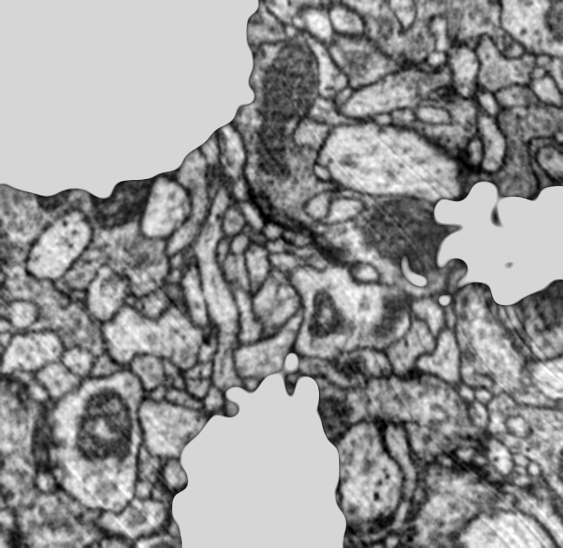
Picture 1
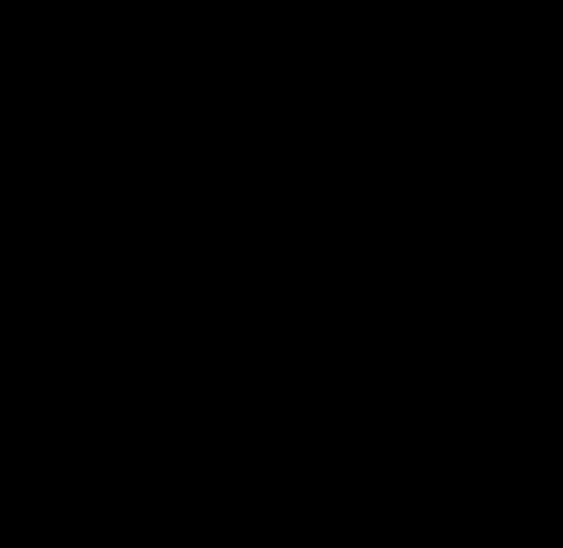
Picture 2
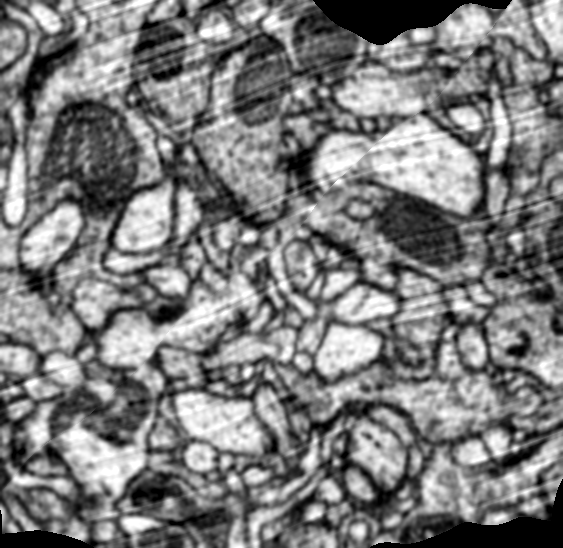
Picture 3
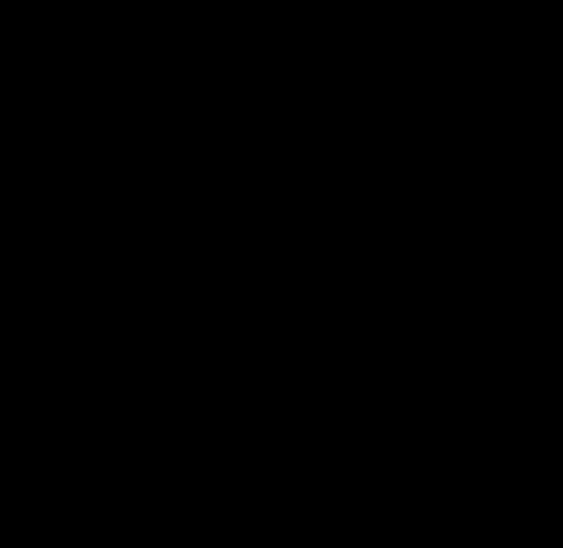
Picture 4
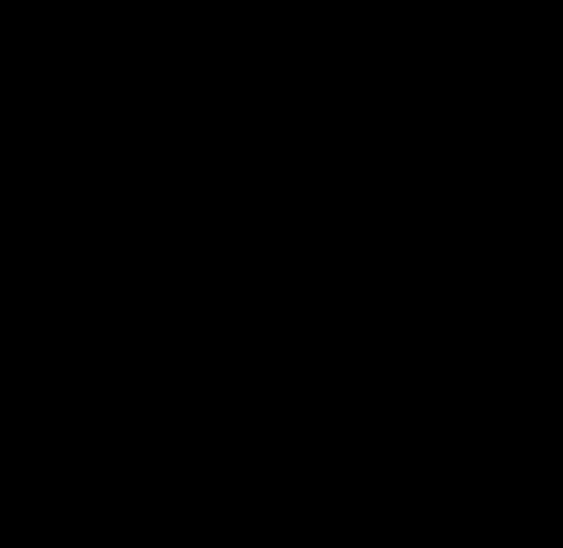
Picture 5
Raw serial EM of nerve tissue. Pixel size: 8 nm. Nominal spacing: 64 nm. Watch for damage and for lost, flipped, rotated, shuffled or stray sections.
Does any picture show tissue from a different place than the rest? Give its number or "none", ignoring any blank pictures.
none

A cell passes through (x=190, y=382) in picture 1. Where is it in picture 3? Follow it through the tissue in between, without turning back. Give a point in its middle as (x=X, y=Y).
(x=232, y=375)

